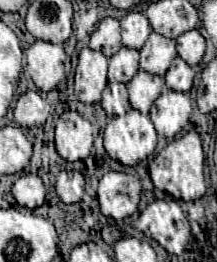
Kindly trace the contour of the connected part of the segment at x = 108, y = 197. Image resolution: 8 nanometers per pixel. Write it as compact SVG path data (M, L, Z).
M111 170L99 180L97 198L101 212L107 218L123 220L131 216L139 206L139 196L141 196L141 182L131 174Z

